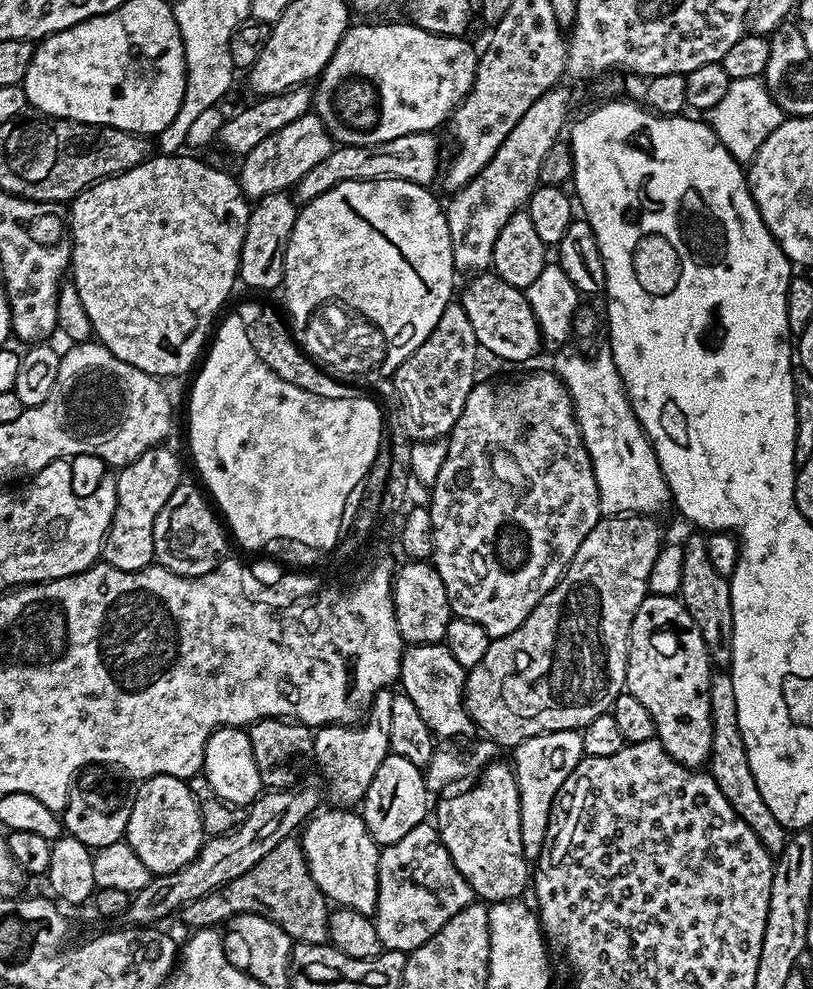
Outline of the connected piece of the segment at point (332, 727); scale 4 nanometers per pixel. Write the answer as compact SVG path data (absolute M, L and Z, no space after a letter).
M385 690L380 692L374 698L371 708L368 709L366 719L355 725L346 724L329 724L325 727L315 729L312 737L312 756L320 763L320 768L324 772L328 772L328 792L326 788L326 800L332 808L343 808L352 810L363 801L366 790L370 786L370 782L374 778L374 774L378 774L378 766L382 766L382 762L390 754L390 706L392 705L393 693Z

